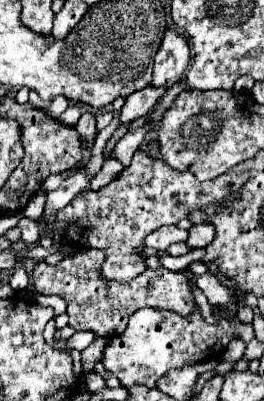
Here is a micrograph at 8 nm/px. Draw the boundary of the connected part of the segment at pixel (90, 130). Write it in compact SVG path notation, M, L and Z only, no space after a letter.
M83 114L75 126L75 130L79 132L79 136L91 146L95 142L97 136L97 128L95 128L95 116L93 114Z

